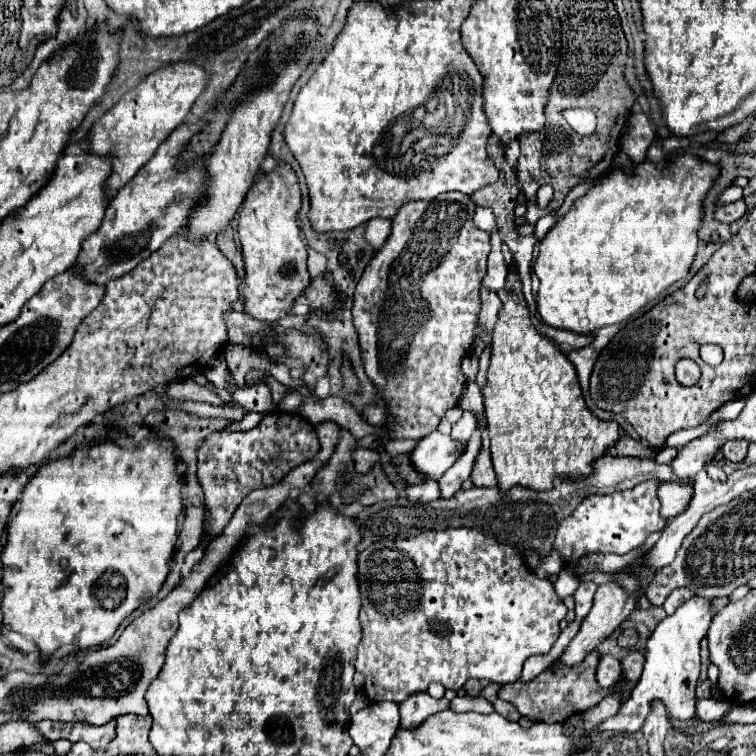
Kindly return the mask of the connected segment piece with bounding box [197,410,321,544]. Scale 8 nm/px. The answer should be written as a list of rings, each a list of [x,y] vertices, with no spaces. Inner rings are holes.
[[[277,410],[267,414],[249,432],[213,432],[199,446],[197,456],[197,480],[205,492],[205,524],[203,542],[217,538],[241,500],[257,490],[277,484],[291,468],[313,460],[321,444],[315,436],[315,428],[301,414]]]

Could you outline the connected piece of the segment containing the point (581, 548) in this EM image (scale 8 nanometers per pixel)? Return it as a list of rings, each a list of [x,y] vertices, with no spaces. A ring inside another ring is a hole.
[[[647,480],[631,490],[613,492],[607,496],[587,496],[577,506],[577,510],[559,524],[553,548],[559,550],[565,562],[573,562],[593,552],[627,554],[643,546],[651,532],[663,530],[667,526],[667,522],[659,516],[661,504],[657,498],[657,484],[659,480]]]

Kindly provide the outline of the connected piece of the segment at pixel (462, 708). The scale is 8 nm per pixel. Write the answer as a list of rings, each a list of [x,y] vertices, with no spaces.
[[[463,696],[463,698],[455,698],[451,700],[451,708],[455,712],[469,712],[469,710],[475,710],[475,712],[481,712],[481,714],[491,714],[493,712],[493,704],[487,702],[487,700],[481,700],[481,698],[469,698],[469,696]]]

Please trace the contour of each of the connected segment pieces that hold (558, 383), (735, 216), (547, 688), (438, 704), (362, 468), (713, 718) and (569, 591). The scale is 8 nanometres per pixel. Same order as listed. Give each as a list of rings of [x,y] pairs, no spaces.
[[[509,268],[507,284],[497,292],[503,308],[493,330],[491,362],[487,370],[487,386],[483,390],[487,434],[491,440],[491,458],[499,480],[499,490],[507,492],[511,486],[523,486],[531,490],[551,490],[555,478],[577,480],[591,476],[591,464],[605,454],[605,450],[619,442],[619,424],[595,418],[583,400],[577,374],[567,356],[555,346],[555,342],[543,338],[529,320],[529,310],[523,300],[521,280],[515,268]]]
[[[737,200],[733,204],[725,204],[725,206],[719,206],[715,210],[715,218],[719,222],[725,222],[725,224],[731,224],[735,220],[739,220],[741,216],[745,214],[745,202],[743,200]]]
[[[593,650],[591,654],[585,656],[583,662],[573,664],[573,666],[555,662],[553,666],[543,670],[539,676],[535,676],[531,682],[515,682],[515,684],[501,686],[497,696],[501,700],[511,702],[519,710],[519,714],[529,720],[543,722],[543,724],[563,724],[569,716],[593,708],[611,692],[611,690],[599,688],[599,684],[595,680],[595,668],[599,664],[599,658],[601,658],[601,654],[597,650]]]
[[[417,692],[415,696],[409,696],[407,700],[403,700],[403,704],[399,704],[401,728],[413,728],[413,726],[421,724],[421,720],[425,720],[427,716],[431,716],[439,710],[447,710],[447,708],[449,708],[447,698],[435,700],[427,692]]]
[[[357,448],[353,452],[353,460],[355,460],[355,470],[361,474],[367,474],[379,460],[379,454],[375,450],[369,448]]]
[[[701,698],[697,700],[697,710],[703,722],[719,722],[731,710],[731,702],[717,698]]]
[[[563,568],[563,570],[561,570],[559,578],[554,584],[555,592],[561,599],[572,596],[578,586],[578,579],[568,570],[568,568]]]

